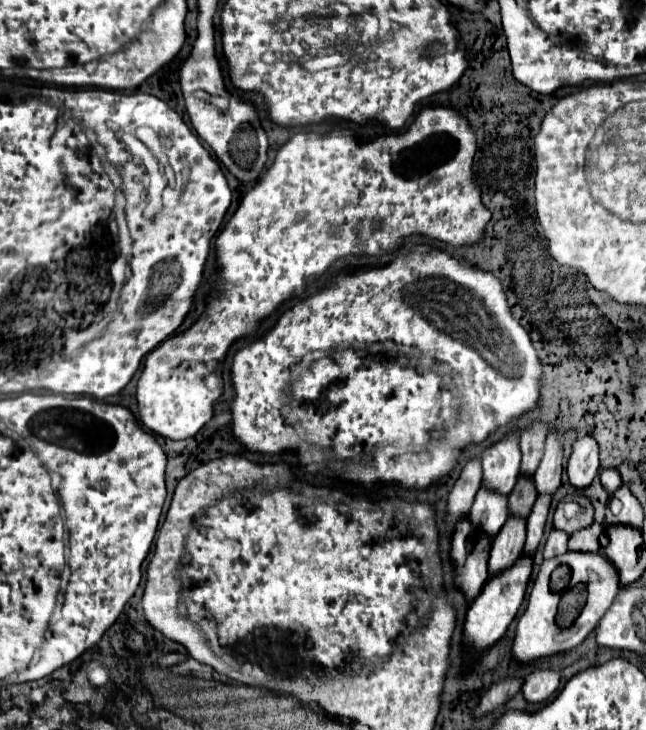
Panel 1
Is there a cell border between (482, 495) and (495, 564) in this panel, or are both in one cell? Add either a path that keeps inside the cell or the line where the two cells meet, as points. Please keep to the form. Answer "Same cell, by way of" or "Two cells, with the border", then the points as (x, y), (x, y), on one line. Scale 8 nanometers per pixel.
Two cells, with the border (493, 538), (496, 538), (496, 535), (501, 531), (501, 528), (504, 526), (506, 519), (508, 519), (508, 517), (511, 514)

